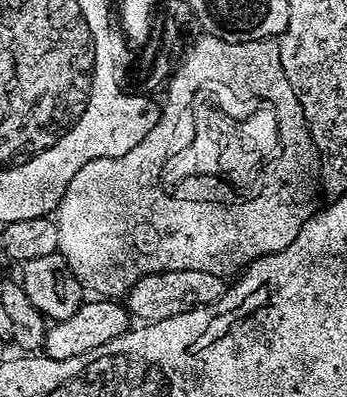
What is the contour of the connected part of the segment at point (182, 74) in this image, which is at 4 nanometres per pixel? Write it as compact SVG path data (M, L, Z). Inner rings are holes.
M217 39L217 41L197 40L195 44L196 53L185 52L185 62L182 63L182 67L178 67L171 74L172 82L168 85L168 102L163 102L160 118L156 126L150 131L150 135L146 135L146 139L142 139L142 143L138 143L138 147L134 147L134 151L126 151L126 155L121 157L99 157L90 163L86 163L86 167L82 167L74 175L74 179L70 179L60 204L54 210L54 220L58 227L58 243L60 244L58 252L64 256L66 263L70 263L70 267L74 271L76 278L80 280L81 286L85 290L93 289L96 292L93 294L99 295L101 298L123 298L127 294L128 288L134 283L138 283L138 279L162 271L204 271L212 272L221 278L227 275L226 273L233 272L232 274L235 274L247 267L250 262L262 259L271 253L282 251L290 243L294 243L298 231L310 216L308 204L312 201L312 193L308 190L308 184L314 181L314 162L317 160L316 150L312 148L312 136L308 130L302 107L298 103L298 95L294 95L294 87L290 87L290 79L286 79L286 71L282 71L279 44L272 39L251 41L250 43L230 43L222 39ZM242 95L268 95L272 99L272 107L276 111L280 111L280 119L274 119L274 129L280 129L282 147L288 149L282 155L282 159L266 157L262 163L254 165L252 153L246 155L244 153L244 143L226 129L226 123L222 119L226 115L222 115L220 108L223 105L233 105ZM192 177L214 177L214 179L218 179L220 183L224 183L232 191L232 199L230 201L218 201L218 203L214 201L214 203L210 203L210 201L192 201L192 199L180 197L178 195L180 185L184 185Z

